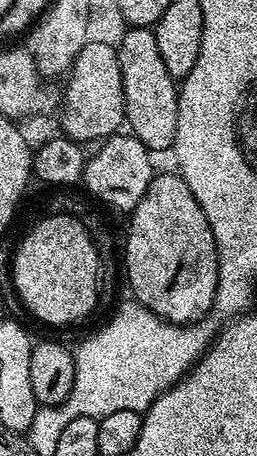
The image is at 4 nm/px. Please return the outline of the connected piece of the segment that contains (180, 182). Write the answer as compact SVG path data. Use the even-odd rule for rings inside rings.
M172 173L172 175L153 174L146 193L142 193L142 201L138 201L138 205L131 211L129 219L132 220L128 223L128 236L124 239L124 263L122 259L122 271L123 274L124 271L128 274L128 283L132 286L131 298L135 302L142 304L146 309L150 309L158 318L165 319L168 323L175 323L177 325L199 323L201 319L211 312L212 302L216 296L216 286L218 285L218 253L216 252L214 233L210 229L210 221L206 221L206 213L202 213L202 209L194 197L194 193L190 193L190 185L186 185L186 181L178 173Z

